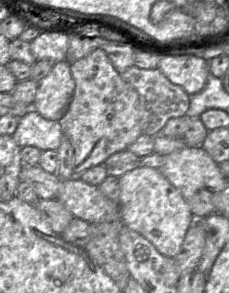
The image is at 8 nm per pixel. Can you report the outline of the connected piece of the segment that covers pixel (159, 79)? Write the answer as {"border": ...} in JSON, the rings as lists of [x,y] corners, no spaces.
{"border":[[[133,65],[122,73],[122,77],[138,93],[143,134],[151,136],[161,134],[163,127],[169,119],[186,116],[191,96],[182,87],[172,83],[159,68],[144,69]]]}

